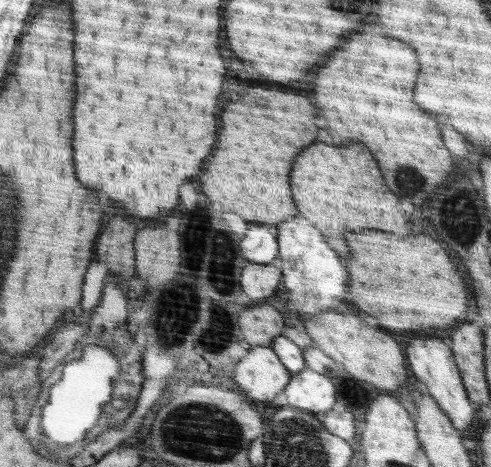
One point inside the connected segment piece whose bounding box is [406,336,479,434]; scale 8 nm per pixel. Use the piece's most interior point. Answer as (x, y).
(430, 360)

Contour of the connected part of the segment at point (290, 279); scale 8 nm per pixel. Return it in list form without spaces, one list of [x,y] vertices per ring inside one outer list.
[[[298,214],[296,218],[288,218],[288,222],[282,222],[277,231],[280,248],[277,256],[282,261],[281,282],[287,290],[289,308],[304,320],[318,312],[330,310],[332,304],[342,302],[346,294],[348,272],[340,256],[324,242],[324,236],[318,232],[318,228],[314,228]]]

